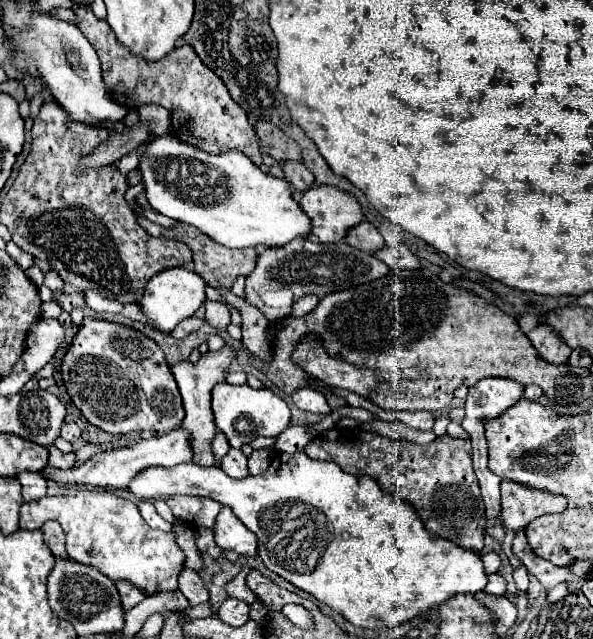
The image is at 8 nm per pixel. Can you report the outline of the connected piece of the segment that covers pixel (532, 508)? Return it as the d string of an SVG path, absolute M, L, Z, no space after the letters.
M511 479L501 481L501 519L515 531L525 529L539 515L565 511L565 505L567 499L563 495L521 487Z

